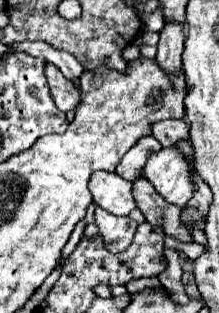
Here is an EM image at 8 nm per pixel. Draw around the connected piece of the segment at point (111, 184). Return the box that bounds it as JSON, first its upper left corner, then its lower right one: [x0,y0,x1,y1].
[89,171,135,215]

